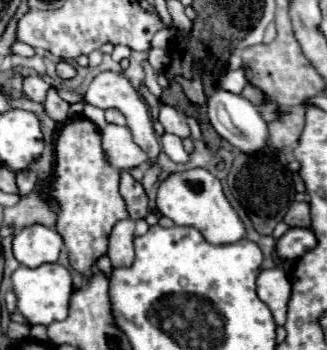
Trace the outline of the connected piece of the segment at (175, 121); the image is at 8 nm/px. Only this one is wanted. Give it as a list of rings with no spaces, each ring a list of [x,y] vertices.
[[[165,104],[161,106],[159,122],[163,124],[165,132],[169,132],[169,134],[175,134],[179,138],[187,138],[189,136],[189,126],[187,126],[185,118],[171,106],[165,106]]]

